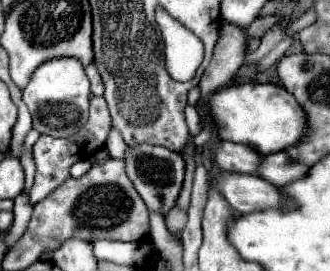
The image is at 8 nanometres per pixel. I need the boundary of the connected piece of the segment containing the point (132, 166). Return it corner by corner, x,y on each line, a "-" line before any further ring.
141,143
141,145
133,145
133,147
127,149
125,173
131,179
131,183
135,185
141,199
145,201
147,209
165,217
175,207
177,195
181,191
183,173
185,173
185,161
183,161
181,153
175,153
175,151
167,149
167,147

